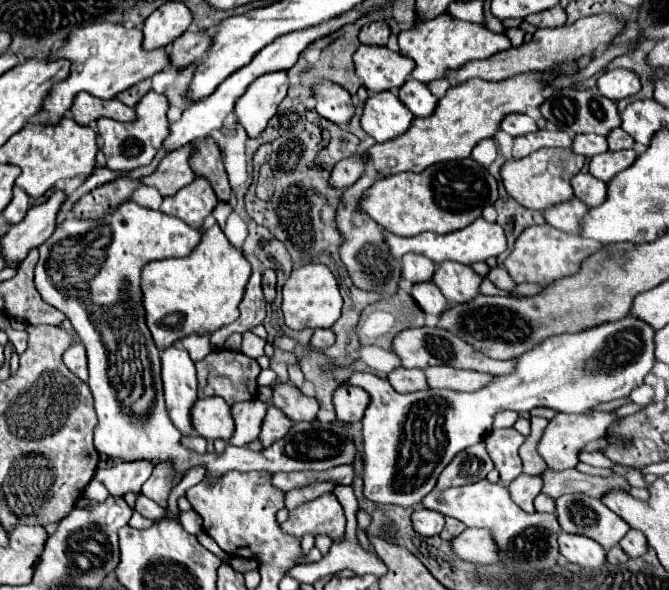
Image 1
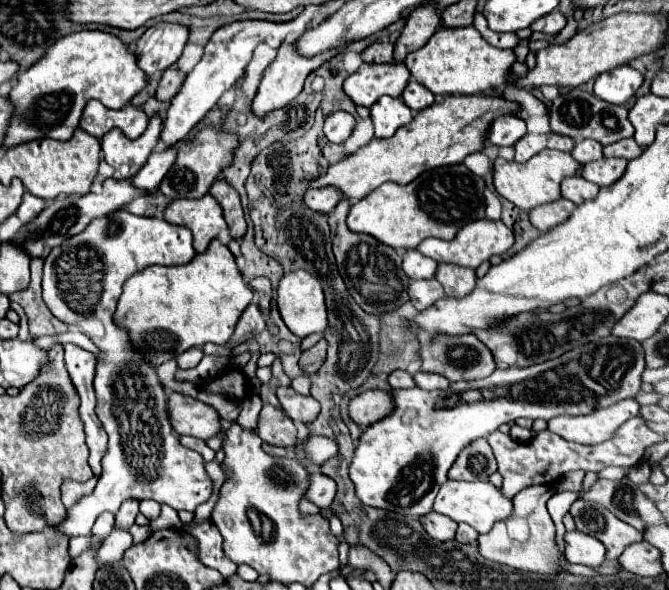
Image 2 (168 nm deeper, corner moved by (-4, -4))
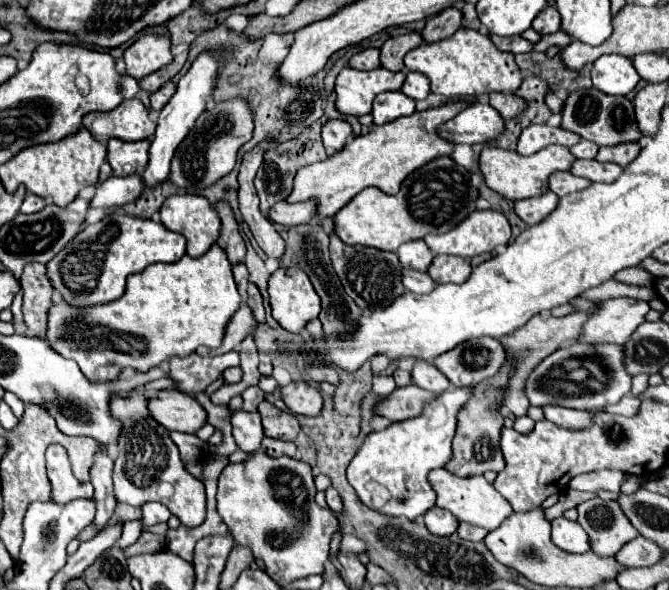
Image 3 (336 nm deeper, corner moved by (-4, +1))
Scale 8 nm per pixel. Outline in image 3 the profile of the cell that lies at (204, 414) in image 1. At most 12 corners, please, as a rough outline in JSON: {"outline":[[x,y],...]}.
{"outline":[[175,388],[151,396],[149,412],[167,430],[195,434],[207,412]]}

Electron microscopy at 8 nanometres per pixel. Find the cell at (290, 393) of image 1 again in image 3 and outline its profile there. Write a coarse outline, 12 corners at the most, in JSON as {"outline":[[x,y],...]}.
{"outline":[[307,382],[283,386],[289,412],[317,416],[323,408],[319,390]]}

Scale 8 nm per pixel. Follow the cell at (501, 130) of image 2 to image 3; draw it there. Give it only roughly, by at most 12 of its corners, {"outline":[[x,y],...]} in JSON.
{"outline":[[475,102],[441,124],[453,144],[493,142],[503,118]]}

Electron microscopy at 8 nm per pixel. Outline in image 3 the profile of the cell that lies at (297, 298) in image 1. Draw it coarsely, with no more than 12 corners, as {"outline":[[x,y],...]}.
{"outline":[[301,268],[269,278],[273,318],[303,332],[321,302]]}

